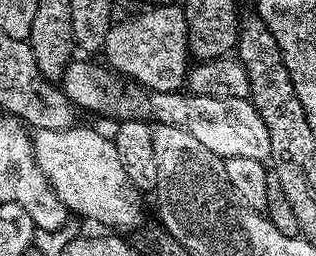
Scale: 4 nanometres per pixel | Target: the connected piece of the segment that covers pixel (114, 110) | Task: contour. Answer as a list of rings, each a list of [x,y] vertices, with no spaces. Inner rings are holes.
[[[70,59],[65,67],[65,74],[59,84],[65,97],[78,109],[94,112],[97,116],[110,116],[113,122],[120,120],[156,121],[187,130],[191,138],[203,142],[207,150],[222,158],[255,158],[268,161],[271,154],[271,137],[267,135],[267,126],[263,126],[263,118],[248,100],[239,98],[207,98],[195,96],[185,90],[175,92],[150,92],[140,84],[126,82],[118,73],[108,67],[100,68],[92,64],[92,59]]]

